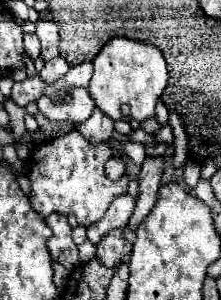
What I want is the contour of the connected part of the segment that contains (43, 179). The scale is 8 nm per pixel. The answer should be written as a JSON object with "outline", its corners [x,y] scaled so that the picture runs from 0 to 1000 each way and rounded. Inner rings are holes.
{"outline":[[[348,433],[222,467],[158,493],[149,527],[131,540],[131,607],[140,607],[140,687],[158,707],[176,707],[195,727],[222,713],[330,713],[367,753],[412,753],[439,740],[493,693],[502,667],[520,653],[575,647],[584,593],[557,587],[529,607],[502,607],[475,593],[466,553],[502,527],[502,493],[484,480],[421,487],[403,467],[385,467]]]}

